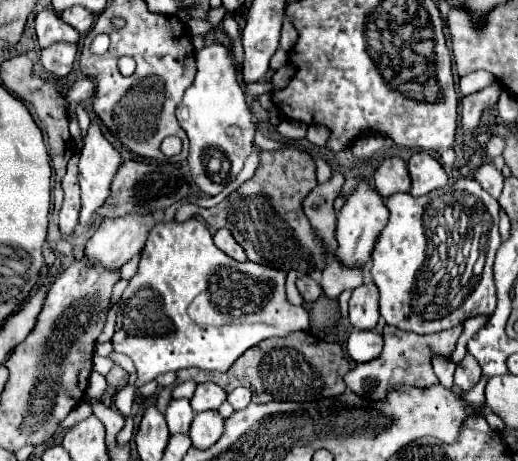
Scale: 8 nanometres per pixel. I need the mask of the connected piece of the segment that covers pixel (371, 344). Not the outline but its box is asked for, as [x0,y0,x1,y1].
[347,330,383,362]

